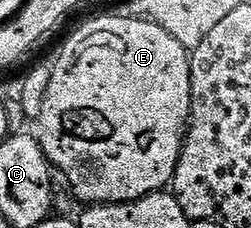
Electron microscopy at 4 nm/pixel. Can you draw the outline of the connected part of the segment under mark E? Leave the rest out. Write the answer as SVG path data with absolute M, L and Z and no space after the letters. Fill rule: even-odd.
M128 16L97 17L66 39L57 62L52 62L50 86L39 118L39 140L46 159L53 169L67 175L72 196L89 207L123 205L162 192L177 170L189 124L190 50L156 22Z

